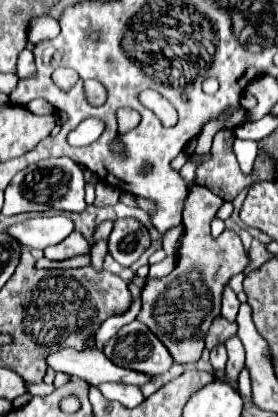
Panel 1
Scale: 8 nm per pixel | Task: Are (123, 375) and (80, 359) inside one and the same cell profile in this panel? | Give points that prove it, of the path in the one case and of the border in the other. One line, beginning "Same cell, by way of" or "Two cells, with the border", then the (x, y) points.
Same cell, by way of (102, 367)

